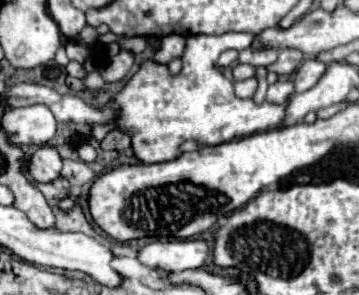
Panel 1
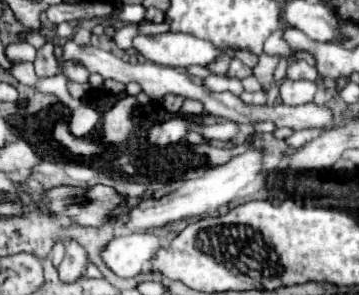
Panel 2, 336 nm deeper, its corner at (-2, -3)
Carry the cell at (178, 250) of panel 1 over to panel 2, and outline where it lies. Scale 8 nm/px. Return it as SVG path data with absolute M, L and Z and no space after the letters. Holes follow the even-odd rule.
M131 233L125 237L113 237L103 249L103 263L119 277L135 277L147 271L147 259L155 255L155 247L163 243L153 233Z

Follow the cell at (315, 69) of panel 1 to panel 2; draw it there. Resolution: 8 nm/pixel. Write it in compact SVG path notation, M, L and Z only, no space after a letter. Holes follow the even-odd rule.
M283 79L281 89L279 89L281 101L285 105L305 105L313 99L315 95L315 83L313 81L291 81Z

